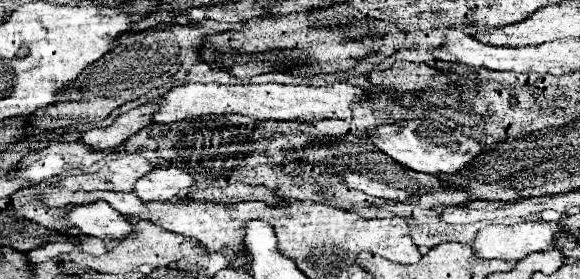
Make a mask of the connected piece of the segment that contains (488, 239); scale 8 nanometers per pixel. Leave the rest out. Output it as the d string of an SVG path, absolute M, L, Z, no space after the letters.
M558 223L490 225L482 229L472 247L482 259L522 259L536 251L554 249L554 239L564 227Z

